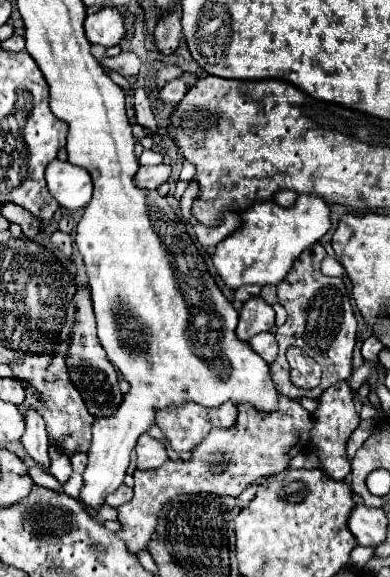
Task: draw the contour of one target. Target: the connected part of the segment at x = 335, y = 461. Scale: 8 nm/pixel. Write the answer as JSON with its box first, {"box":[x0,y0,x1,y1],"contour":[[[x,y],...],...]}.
{"box":[311,382,359,480],"contour":[[[347,382],[333,384],[333,388],[327,388],[323,396],[319,398],[319,410],[315,412],[315,422],[313,422],[313,438],[311,442],[317,448],[323,472],[331,476],[333,480],[345,480],[345,476],[351,472],[351,462],[345,454],[345,444],[351,436],[351,432],[359,426],[359,414],[355,412],[353,406],[353,394]]]}

